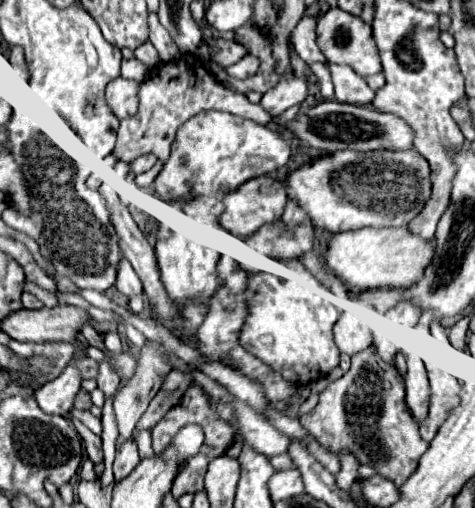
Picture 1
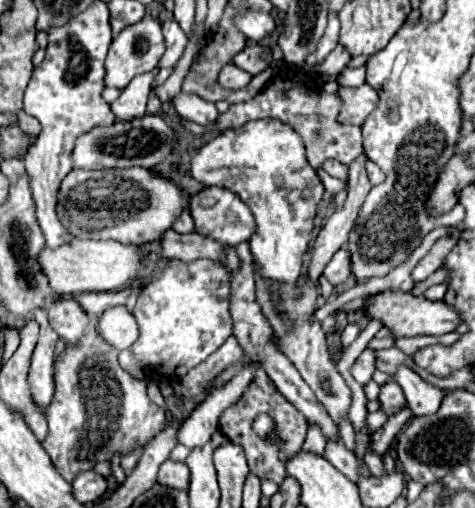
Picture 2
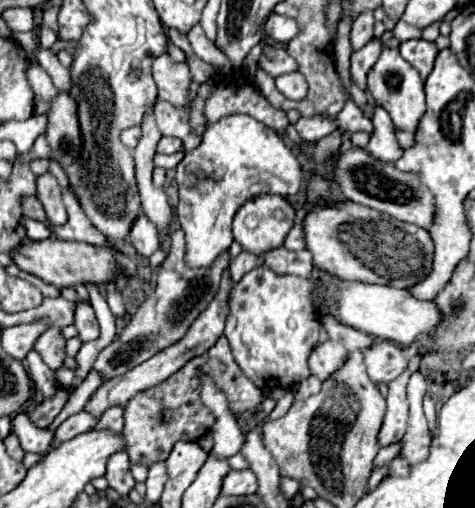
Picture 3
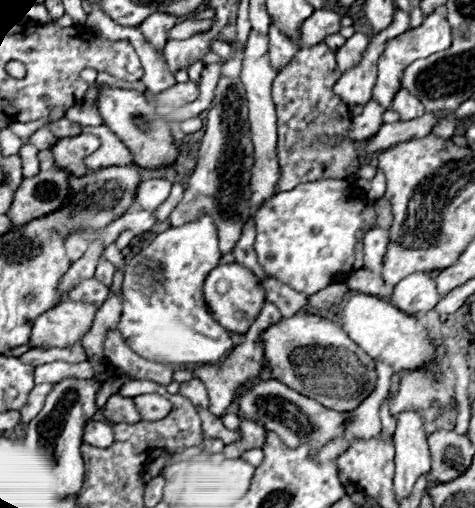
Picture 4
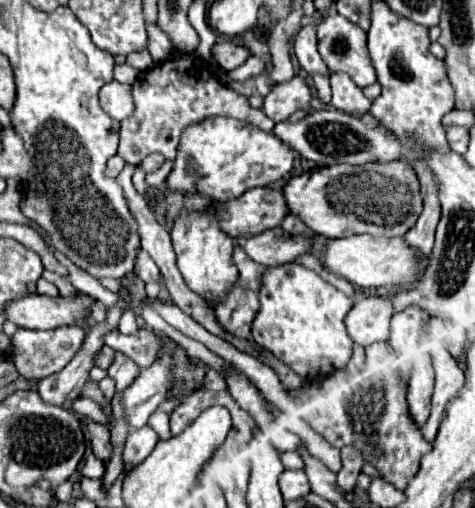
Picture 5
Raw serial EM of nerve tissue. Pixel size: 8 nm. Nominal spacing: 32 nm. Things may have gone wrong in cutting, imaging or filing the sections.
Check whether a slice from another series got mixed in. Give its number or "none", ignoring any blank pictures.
none

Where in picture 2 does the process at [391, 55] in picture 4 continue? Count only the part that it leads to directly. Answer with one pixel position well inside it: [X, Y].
[205, 496]

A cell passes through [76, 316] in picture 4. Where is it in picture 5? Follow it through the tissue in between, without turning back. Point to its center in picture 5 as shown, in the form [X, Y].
[116, 99]

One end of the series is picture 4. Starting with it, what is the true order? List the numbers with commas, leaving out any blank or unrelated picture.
4, 3, 2, 1, 5

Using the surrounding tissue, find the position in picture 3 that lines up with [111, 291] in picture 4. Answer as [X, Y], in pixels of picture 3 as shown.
[184, 138]

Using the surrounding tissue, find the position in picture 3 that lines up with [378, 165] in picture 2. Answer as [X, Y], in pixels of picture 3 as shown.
[132, 127]

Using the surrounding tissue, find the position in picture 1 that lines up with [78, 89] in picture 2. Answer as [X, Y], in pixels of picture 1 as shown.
[409, 74]

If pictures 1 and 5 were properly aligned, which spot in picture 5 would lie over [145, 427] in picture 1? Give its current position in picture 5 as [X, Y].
[164, 413]

